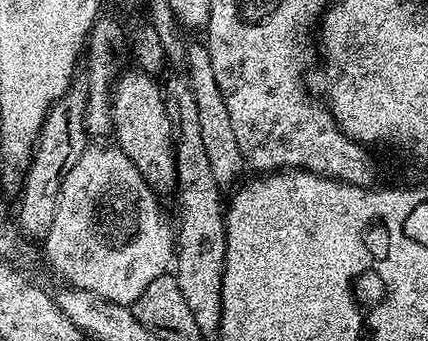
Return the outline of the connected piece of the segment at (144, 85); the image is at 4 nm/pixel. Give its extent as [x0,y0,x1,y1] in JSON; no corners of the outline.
[110,68,177,196]

